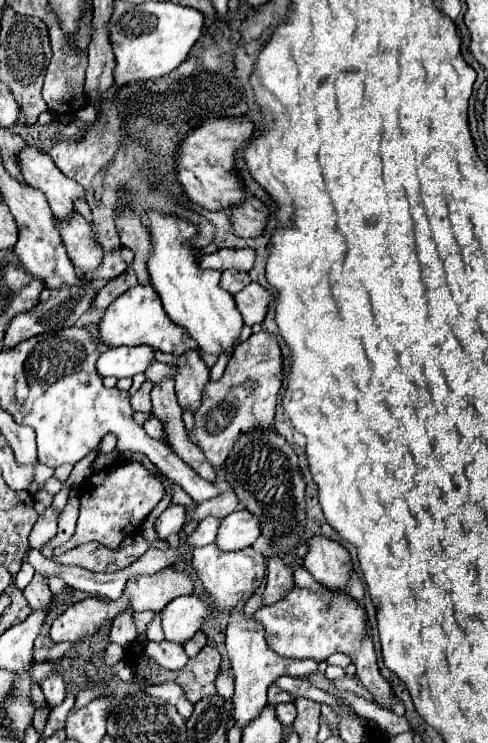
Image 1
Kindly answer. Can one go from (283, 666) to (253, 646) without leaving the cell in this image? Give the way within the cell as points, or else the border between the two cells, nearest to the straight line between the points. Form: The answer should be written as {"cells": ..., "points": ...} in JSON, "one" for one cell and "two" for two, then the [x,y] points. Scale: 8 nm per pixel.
{"cells":"one","points":[[263,672]]}

